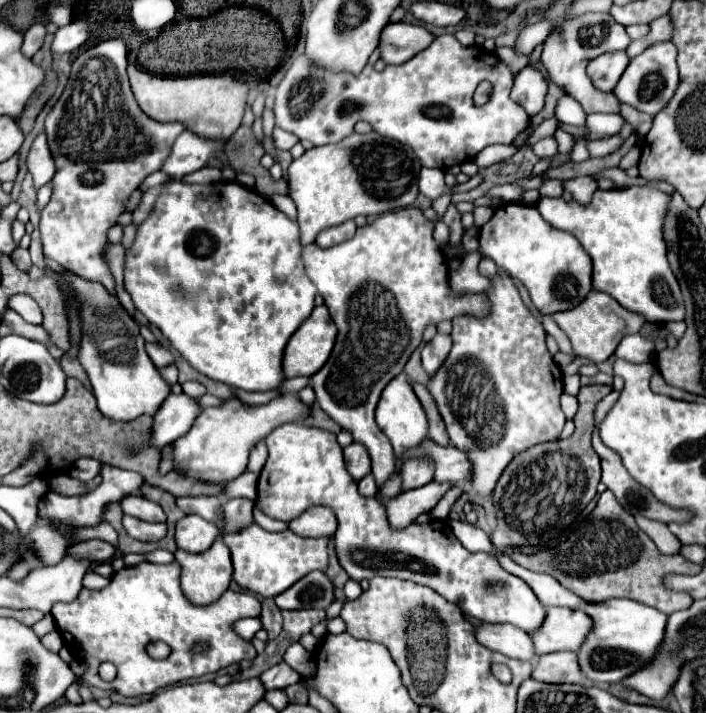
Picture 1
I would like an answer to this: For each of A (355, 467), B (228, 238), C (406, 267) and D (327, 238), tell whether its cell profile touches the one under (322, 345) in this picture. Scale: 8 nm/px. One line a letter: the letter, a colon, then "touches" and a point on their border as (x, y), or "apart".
A: apart
B: touches (288, 341)
C: touches (335, 338)
D: apart

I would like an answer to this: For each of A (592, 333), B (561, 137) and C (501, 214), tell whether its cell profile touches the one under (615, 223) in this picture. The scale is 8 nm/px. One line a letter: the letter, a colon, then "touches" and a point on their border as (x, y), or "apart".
A: touches (620, 303)
B: apart
C: touches (574, 236)

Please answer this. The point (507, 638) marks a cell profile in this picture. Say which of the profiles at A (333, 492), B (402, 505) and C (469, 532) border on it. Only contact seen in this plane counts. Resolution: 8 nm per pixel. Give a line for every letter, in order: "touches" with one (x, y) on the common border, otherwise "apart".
A: touches (507, 623)
B: apart
C: apart

